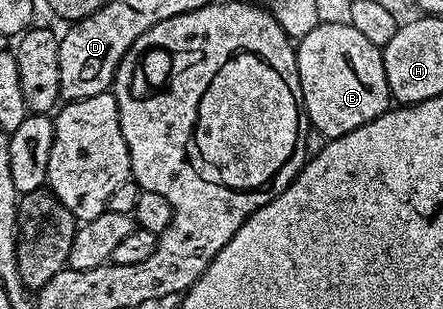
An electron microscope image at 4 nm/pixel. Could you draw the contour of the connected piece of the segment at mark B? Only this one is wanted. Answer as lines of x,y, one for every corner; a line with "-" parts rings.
322,21
296,43
299,84
303,88
303,104
308,125
328,140
355,132
363,124
375,120
391,106
387,76
381,50
367,36
355,32
348,21

